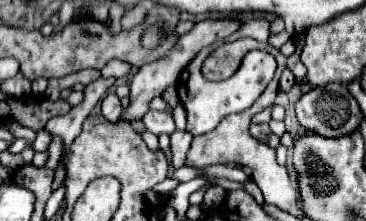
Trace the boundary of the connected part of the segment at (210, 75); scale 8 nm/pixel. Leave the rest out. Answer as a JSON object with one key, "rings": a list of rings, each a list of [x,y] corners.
{"rings":[[[237,39],[233,43],[217,47],[203,63],[203,77],[211,81],[229,79],[235,73],[235,69],[239,69],[241,59],[253,49],[265,51],[265,43],[259,43],[255,39]]]}

